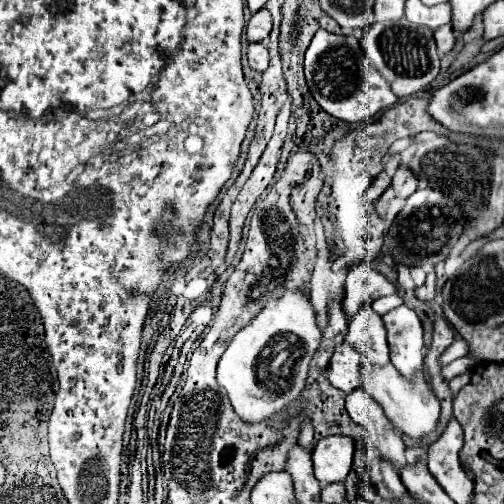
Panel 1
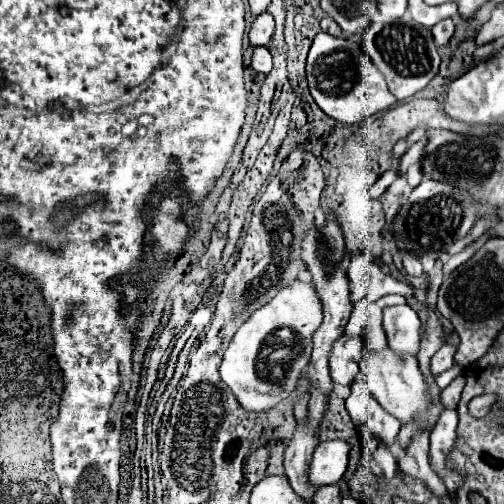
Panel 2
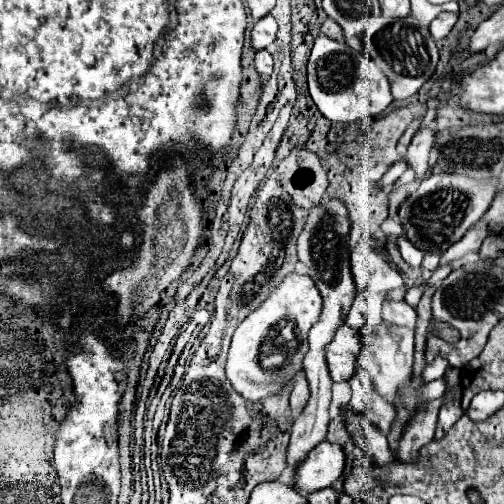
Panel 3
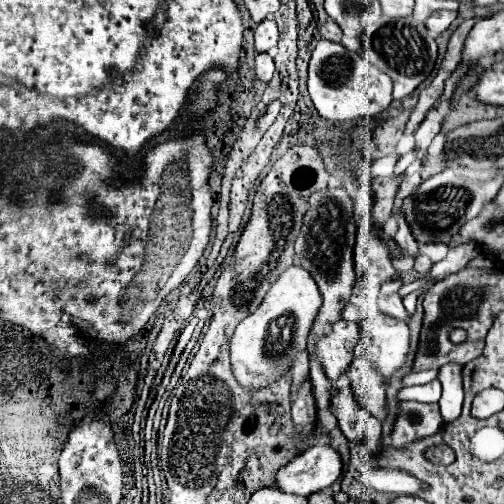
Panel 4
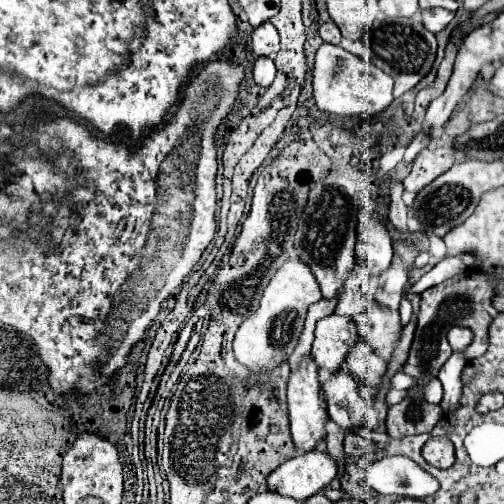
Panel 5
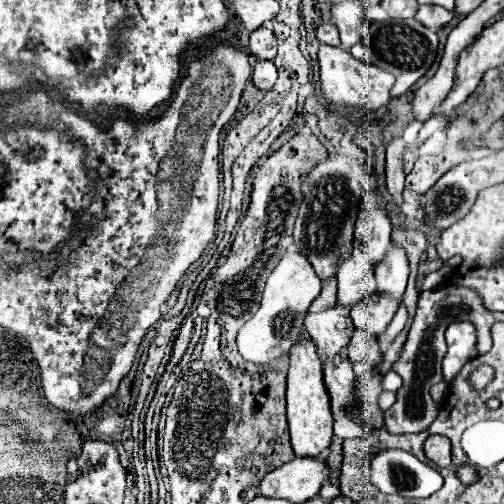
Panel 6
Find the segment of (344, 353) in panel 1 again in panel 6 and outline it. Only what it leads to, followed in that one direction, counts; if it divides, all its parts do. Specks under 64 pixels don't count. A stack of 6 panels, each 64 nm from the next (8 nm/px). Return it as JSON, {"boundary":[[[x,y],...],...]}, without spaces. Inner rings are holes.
{"boundary":[[[340,306],[320,314],[306,314],[304,326],[312,336],[322,362],[330,362],[334,356],[346,350],[354,334],[350,310]]]}

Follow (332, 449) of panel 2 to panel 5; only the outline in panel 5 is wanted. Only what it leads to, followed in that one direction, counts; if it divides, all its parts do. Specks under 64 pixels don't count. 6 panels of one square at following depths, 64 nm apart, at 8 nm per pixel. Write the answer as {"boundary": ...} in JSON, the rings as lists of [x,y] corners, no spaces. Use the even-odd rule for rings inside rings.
{"boundary":[[[312,450],[286,460],[268,476],[268,488],[296,500],[306,500],[312,494],[328,488],[338,474],[338,464],[328,452]]]}

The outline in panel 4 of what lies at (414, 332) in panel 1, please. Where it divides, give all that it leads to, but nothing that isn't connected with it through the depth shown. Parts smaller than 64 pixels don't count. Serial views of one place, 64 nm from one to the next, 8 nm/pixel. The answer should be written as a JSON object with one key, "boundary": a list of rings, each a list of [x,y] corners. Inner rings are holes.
{"boundary":[[[400,278],[398,280],[392,280],[392,282],[386,282],[380,290],[380,300],[378,300],[378,306],[380,306],[380,312],[390,316],[390,318],[396,318],[396,320],[404,320],[408,322],[410,316],[406,312],[406,308],[402,306],[402,298],[396,294],[398,288],[402,286]]]}

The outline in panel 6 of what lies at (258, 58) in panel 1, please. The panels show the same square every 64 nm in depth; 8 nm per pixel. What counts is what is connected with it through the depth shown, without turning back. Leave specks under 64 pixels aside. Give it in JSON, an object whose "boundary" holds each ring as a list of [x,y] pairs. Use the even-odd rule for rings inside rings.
{"boundary":[[[256,60],[254,64],[254,70],[252,70],[252,82],[256,88],[260,90],[270,90],[276,82],[276,66],[274,62],[268,62],[268,60]]]}

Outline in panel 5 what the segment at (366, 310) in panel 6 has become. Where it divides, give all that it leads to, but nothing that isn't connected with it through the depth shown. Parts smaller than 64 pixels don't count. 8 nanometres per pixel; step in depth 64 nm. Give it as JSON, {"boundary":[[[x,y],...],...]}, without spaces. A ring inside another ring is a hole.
{"boundary":[[[376,304],[372,310],[356,314],[354,322],[358,324],[358,334],[364,336],[370,342],[372,350],[388,364],[402,336],[400,314]]]}

